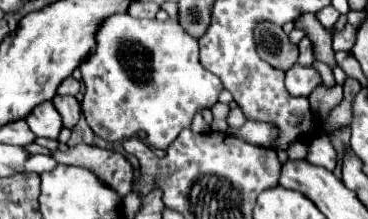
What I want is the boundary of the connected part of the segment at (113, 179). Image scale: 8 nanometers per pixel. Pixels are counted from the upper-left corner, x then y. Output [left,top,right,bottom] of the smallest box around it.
[51,143,133,197]

